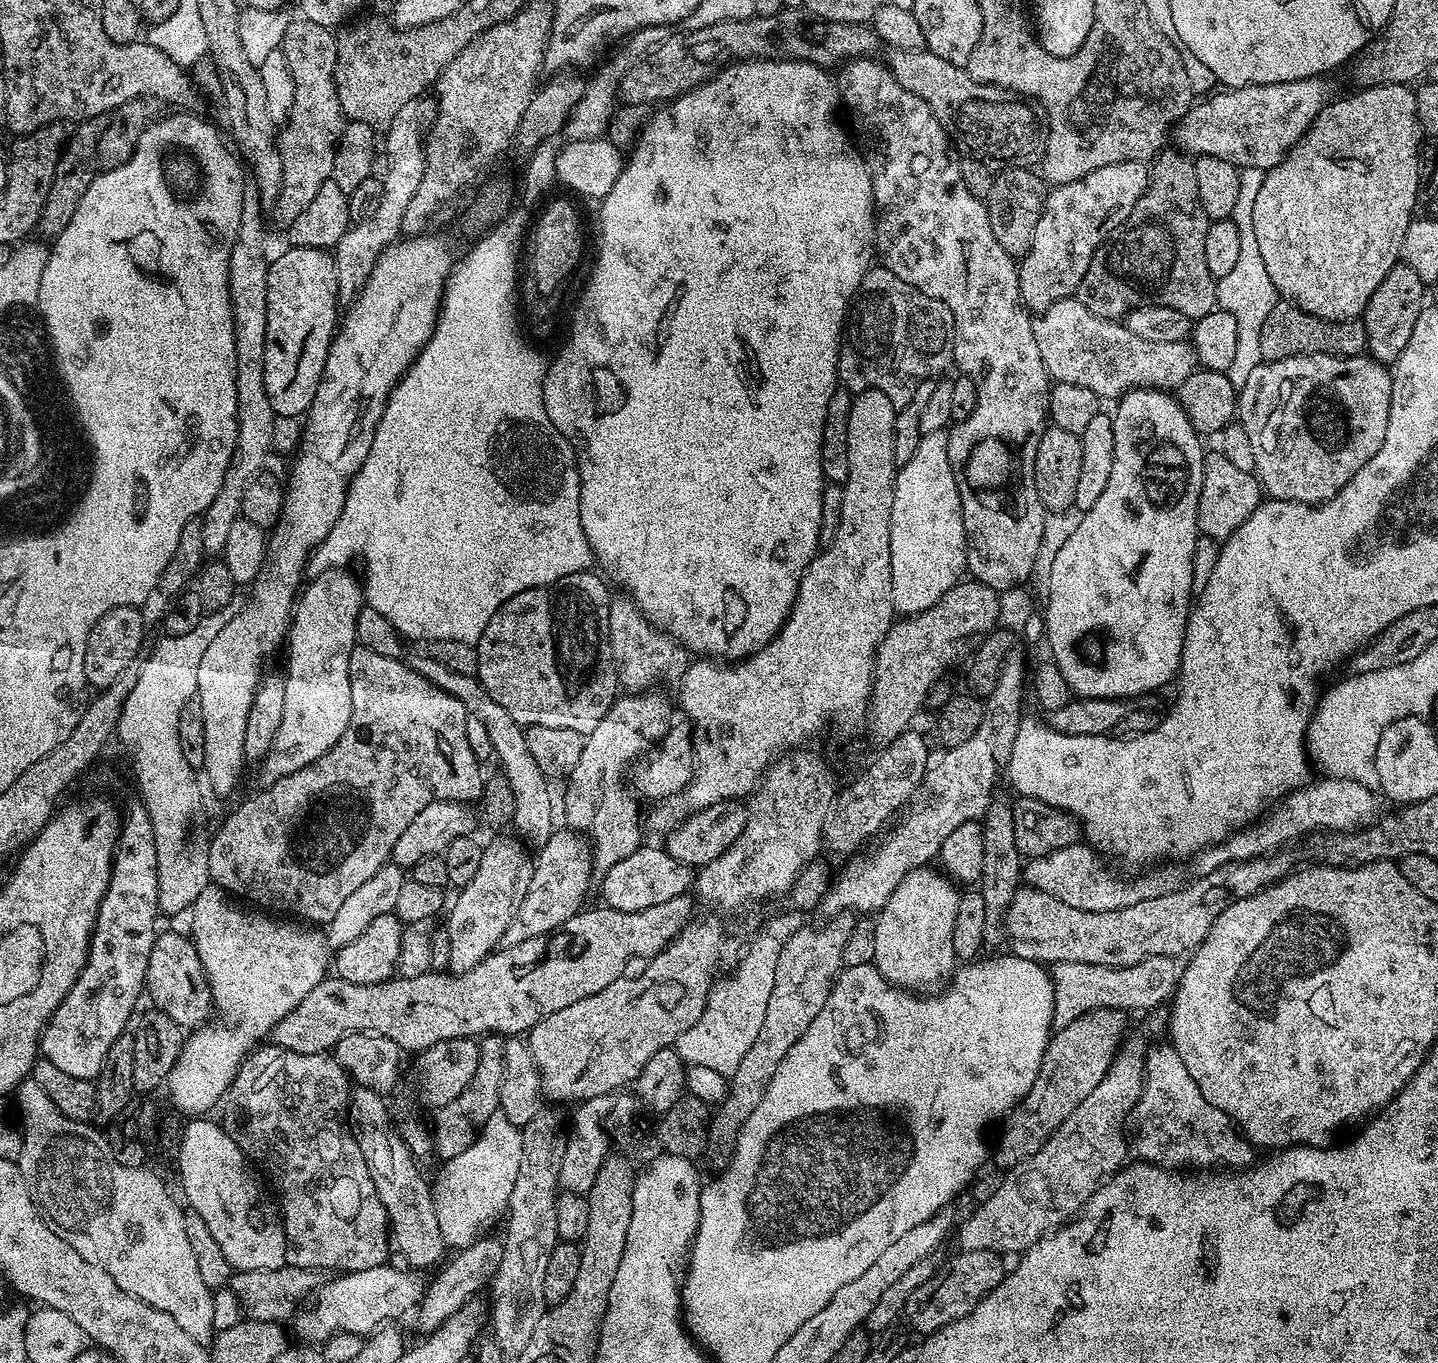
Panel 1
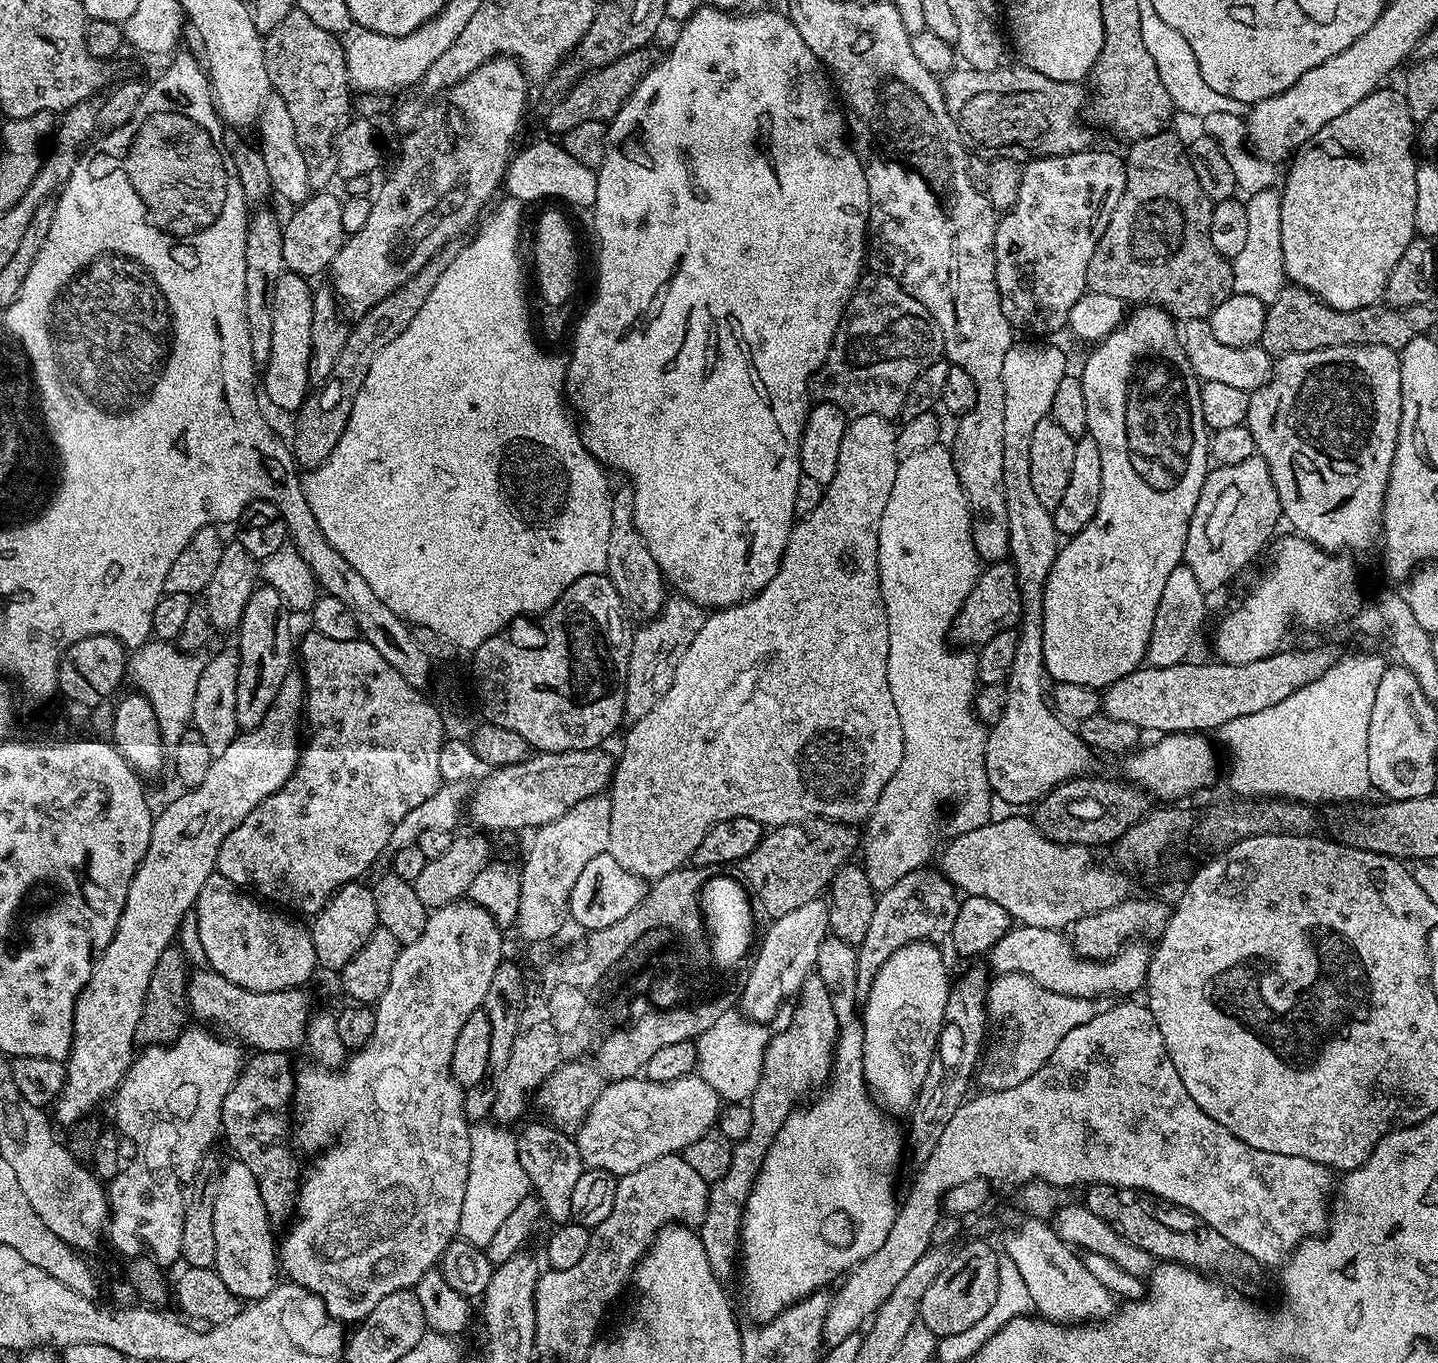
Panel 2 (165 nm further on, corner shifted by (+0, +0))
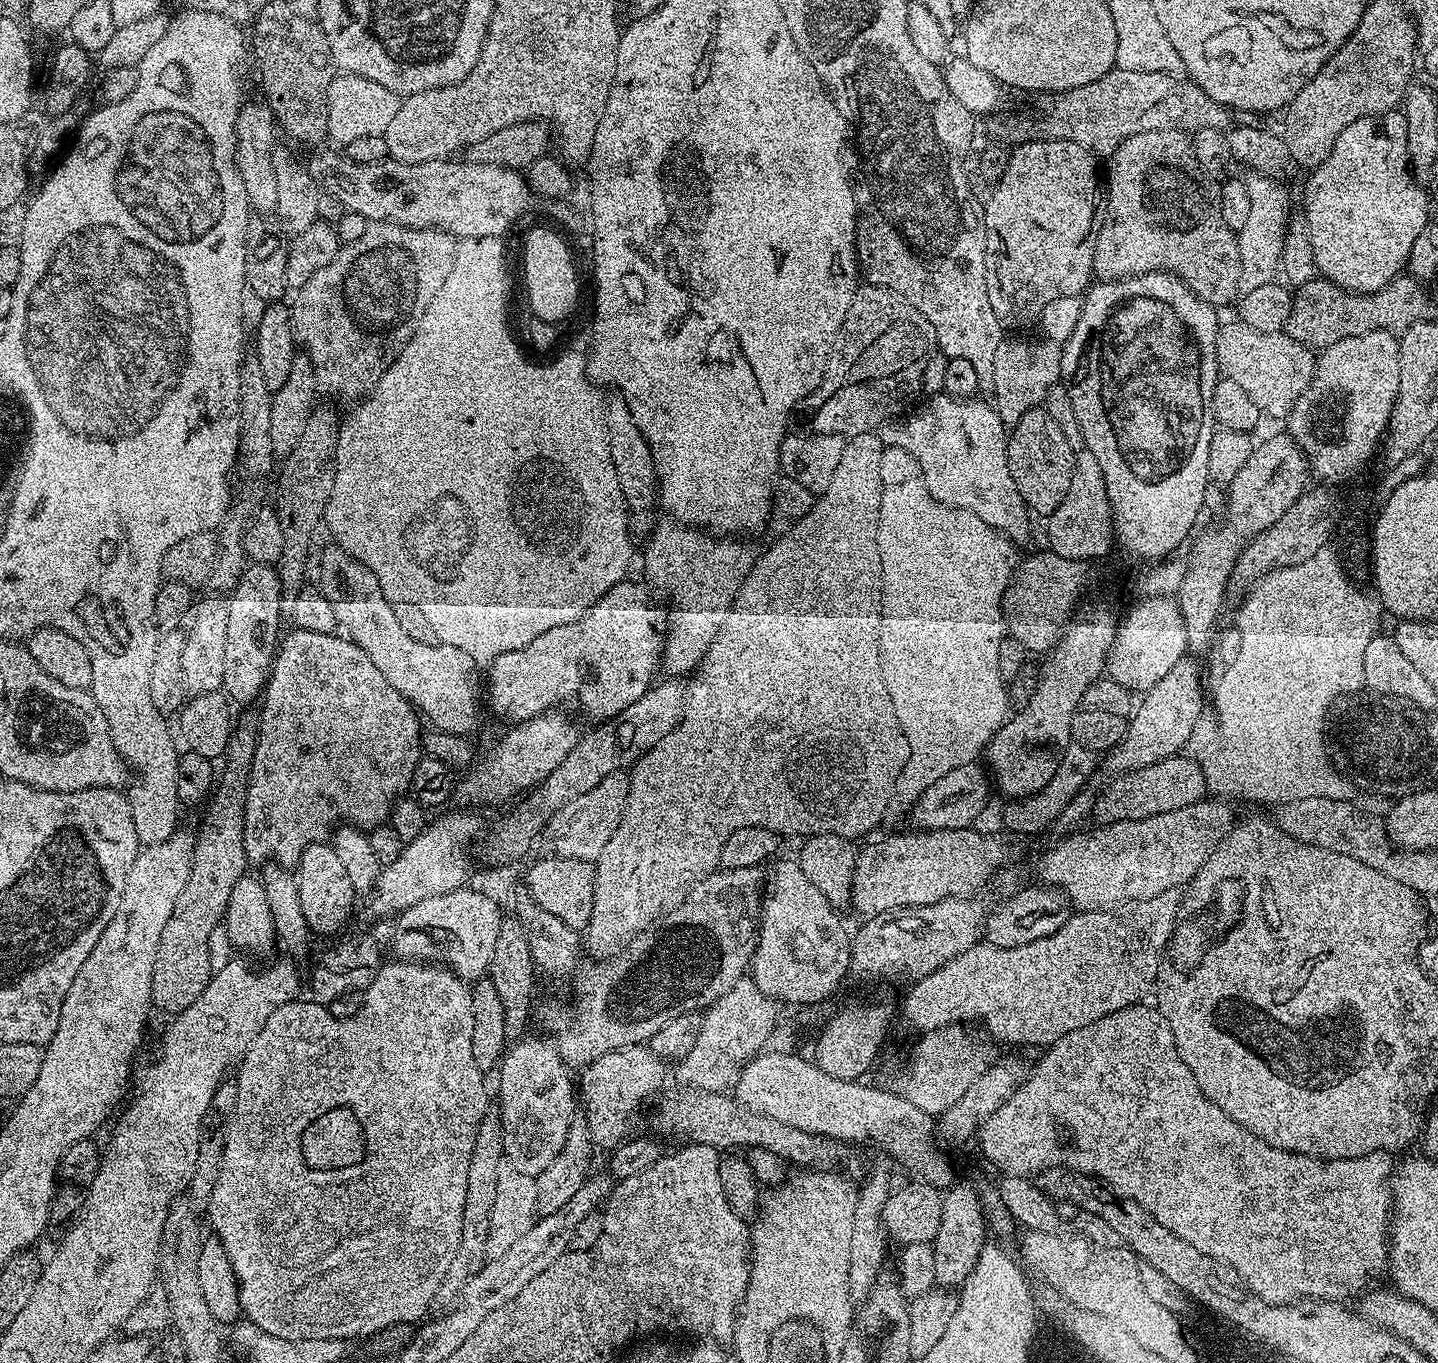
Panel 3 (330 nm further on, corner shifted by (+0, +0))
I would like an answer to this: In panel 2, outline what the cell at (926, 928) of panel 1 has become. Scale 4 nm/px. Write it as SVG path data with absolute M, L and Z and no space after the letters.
M932 942L907 944L878 970L862 1004L864 1030L864 1082L885 1113L907 1113L916 1103L932 1061L937 1059L938 1034L946 1014L950 987L944 956Z

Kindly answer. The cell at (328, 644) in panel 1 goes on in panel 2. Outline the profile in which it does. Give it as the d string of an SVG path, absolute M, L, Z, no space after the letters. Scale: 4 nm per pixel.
M293 670L286 674L286 678L282 678L282 686L278 686L278 694L270 710L266 710L266 718L262 718L260 725L241 731L234 742L230 742L230 746L222 750L222 754L212 757L212 765L202 786L181 791L177 800L170 801L161 812L159 809L155 813L150 830L150 846L146 846L146 854L130 882L126 906L122 910L122 918L118 918L114 938L98 957L96 967L90 974L90 982L80 991L76 1000L72 1050L66 1061L68 1077L54 1105L54 1120L57 1125L73 1126L84 1117L91 1117L96 1112L95 1108L120 1087L122 1078L134 1059L132 1048L136 1044L138 1018L144 1013L146 986L150 986L154 965L175 941L172 939L175 938L184 915L187 912L189 915L195 909L198 894L202 886L206 886L206 878L216 872L218 850L226 834L237 828L270 794L278 791L296 769L302 751L300 724L302 728L303 712L304 678L299 671Z

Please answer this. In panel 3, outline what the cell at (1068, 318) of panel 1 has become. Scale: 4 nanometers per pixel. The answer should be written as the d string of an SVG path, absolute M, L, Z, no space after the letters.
M1242 322L1224 324L1216 335L1216 357L1223 379L1242 386L1265 417L1283 421L1312 377L1314 356L1284 332L1259 332Z

